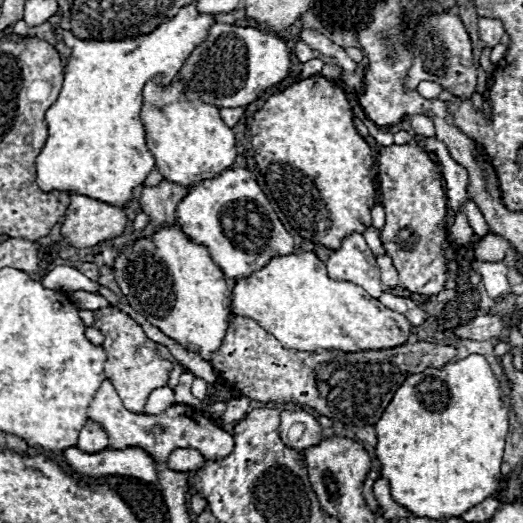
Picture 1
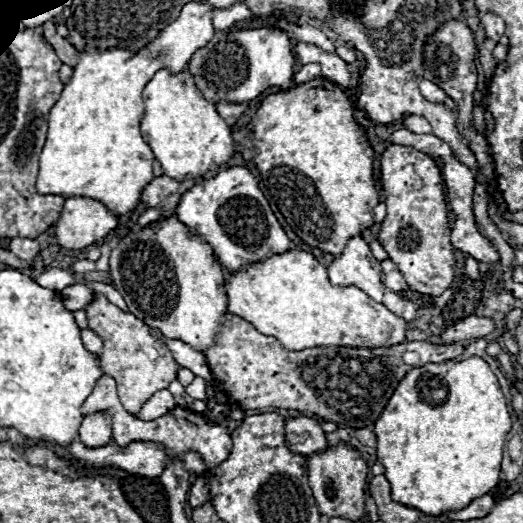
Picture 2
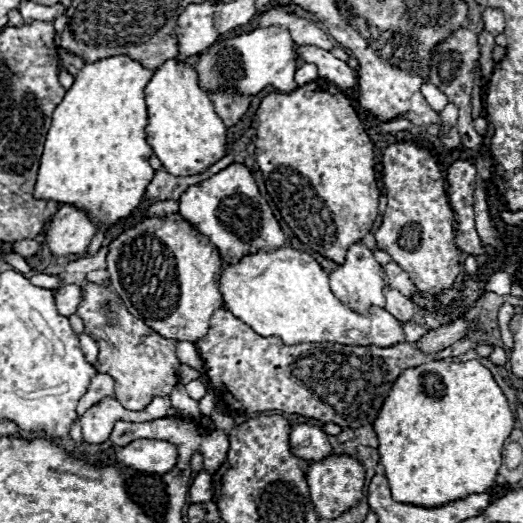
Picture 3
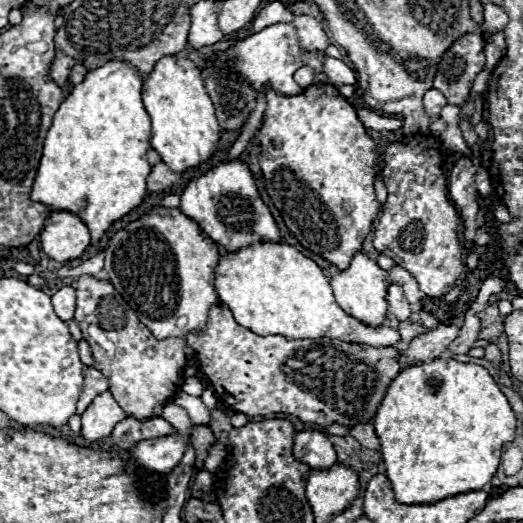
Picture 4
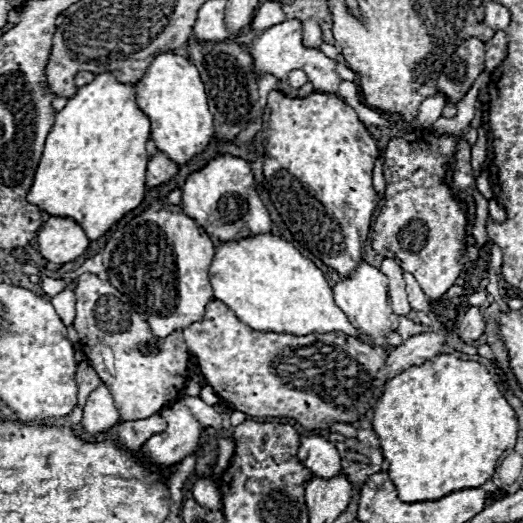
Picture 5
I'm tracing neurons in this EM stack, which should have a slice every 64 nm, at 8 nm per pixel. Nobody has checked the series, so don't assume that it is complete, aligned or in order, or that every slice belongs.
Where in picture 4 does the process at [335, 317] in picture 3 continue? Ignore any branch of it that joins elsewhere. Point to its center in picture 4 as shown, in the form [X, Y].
[273, 289]

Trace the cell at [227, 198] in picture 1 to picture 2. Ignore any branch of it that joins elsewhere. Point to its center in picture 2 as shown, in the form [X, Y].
[229, 211]

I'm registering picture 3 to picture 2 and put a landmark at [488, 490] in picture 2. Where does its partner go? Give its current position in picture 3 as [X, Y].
[488, 490]

